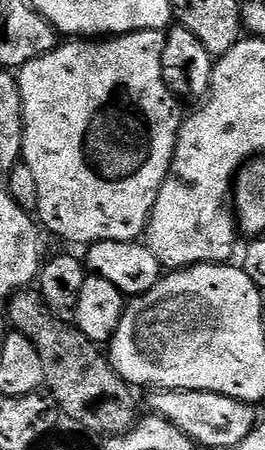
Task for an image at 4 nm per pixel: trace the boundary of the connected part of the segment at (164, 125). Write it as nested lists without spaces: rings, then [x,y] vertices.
[[[139,30],[133,34],[108,36],[103,40],[68,40],[57,45],[46,56],[38,60],[30,60],[30,64],[19,67],[18,81],[22,96],[22,116],[24,117],[24,135],[22,148],[23,162],[30,168],[38,187],[38,204],[35,213],[38,222],[45,231],[57,234],[68,242],[105,242],[106,240],[122,240],[135,242],[148,229],[150,212],[154,208],[154,200],[158,200],[158,192],[170,172],[170,164],[174,156],[174,148],[178,140],[182,113],[181,103],[169,92],[162,76],[162,48],[164,34],[159,30]]]

